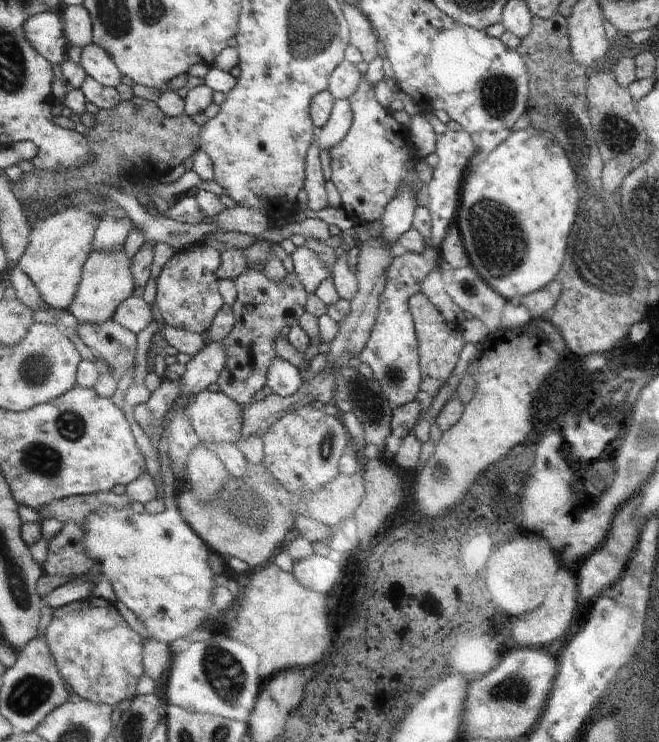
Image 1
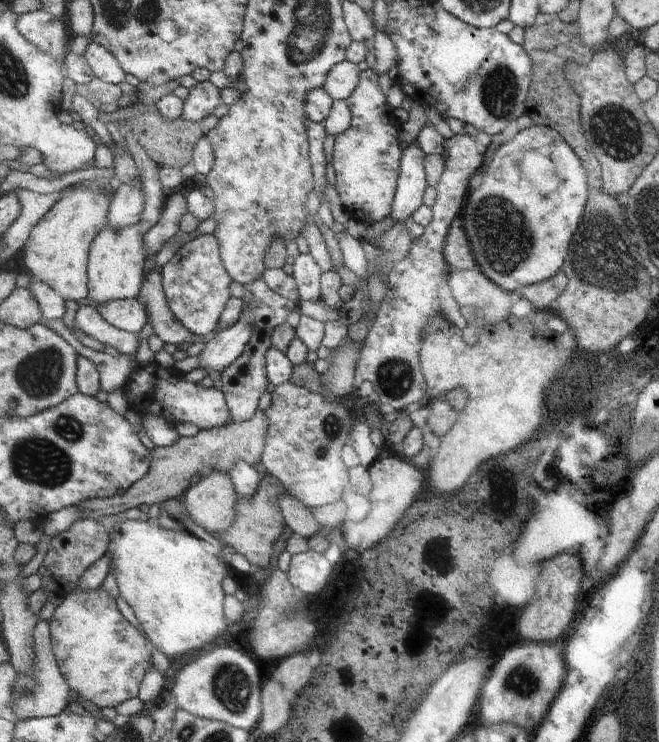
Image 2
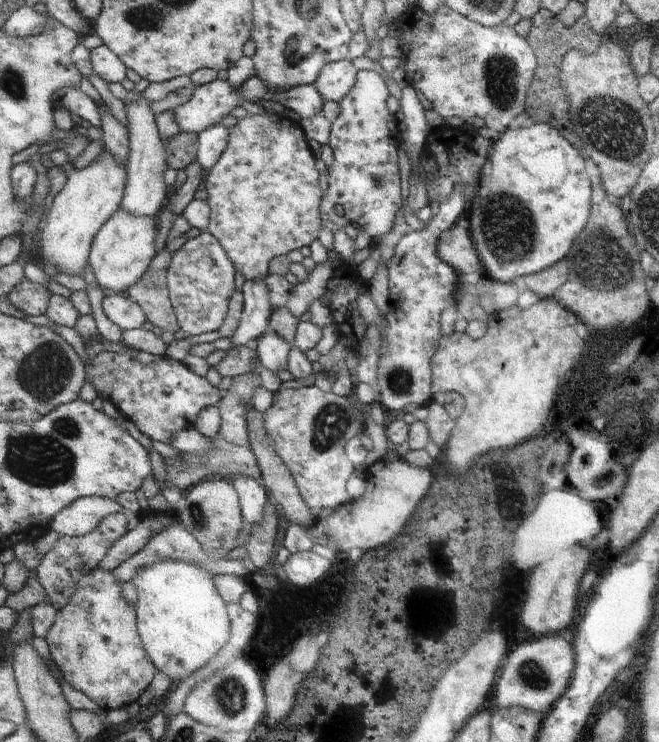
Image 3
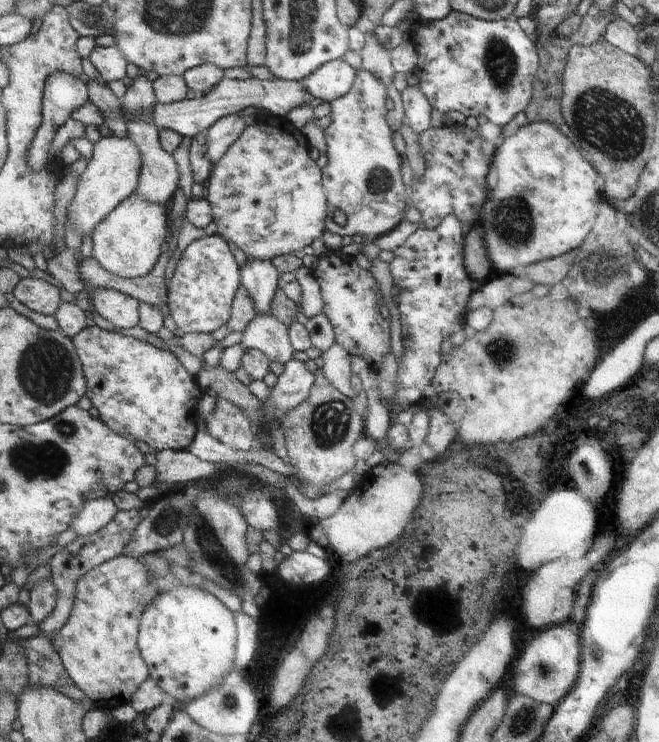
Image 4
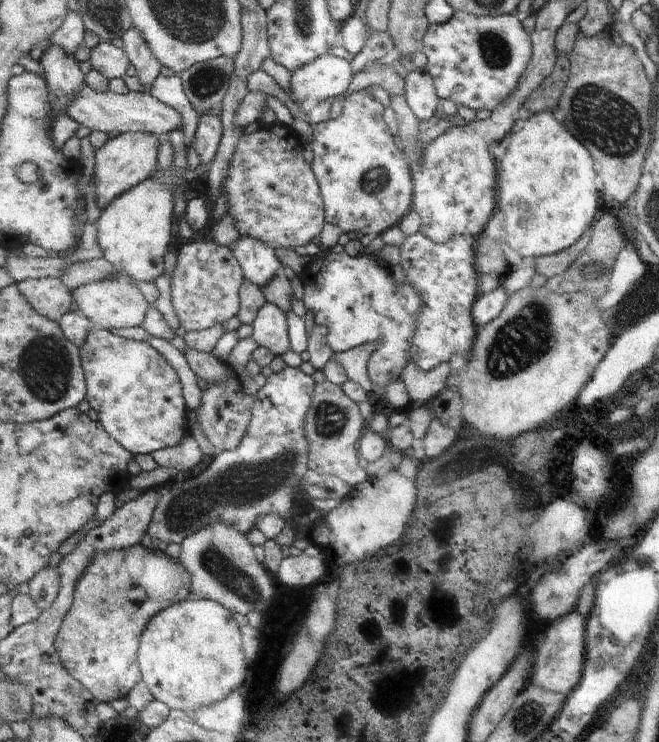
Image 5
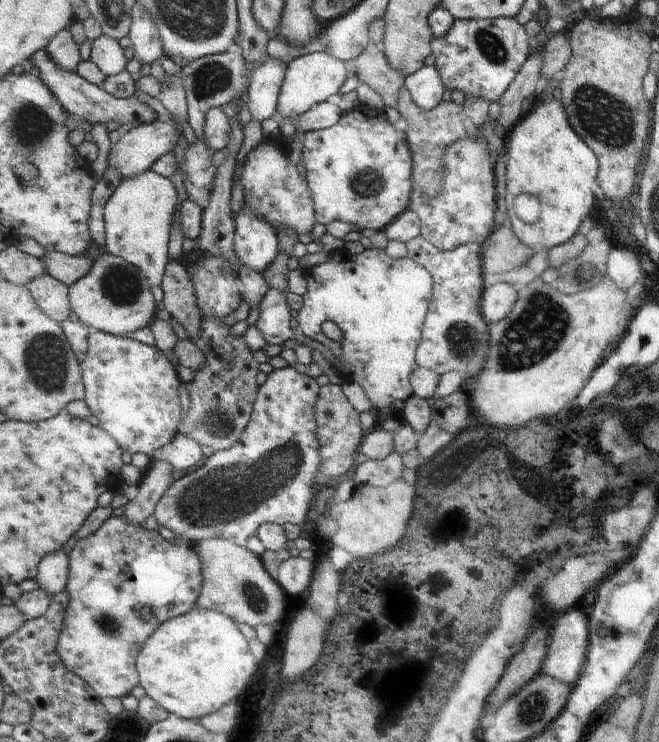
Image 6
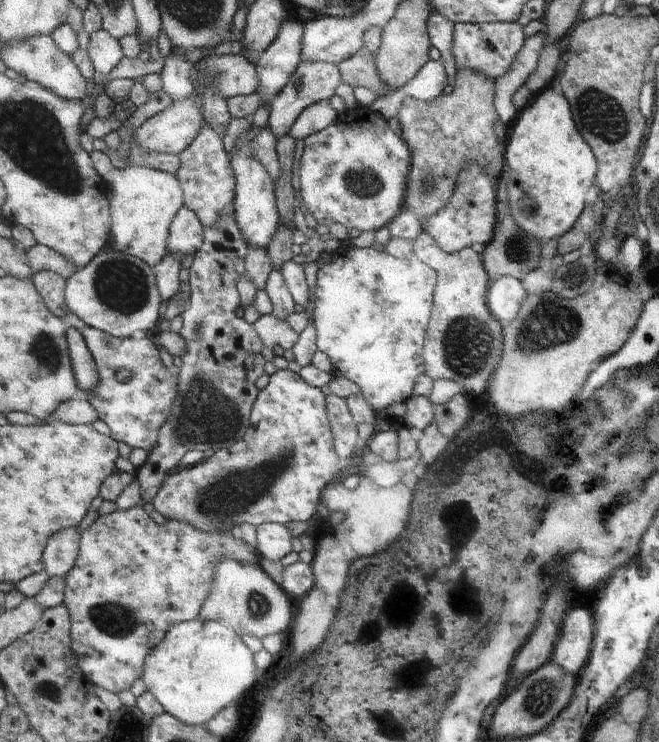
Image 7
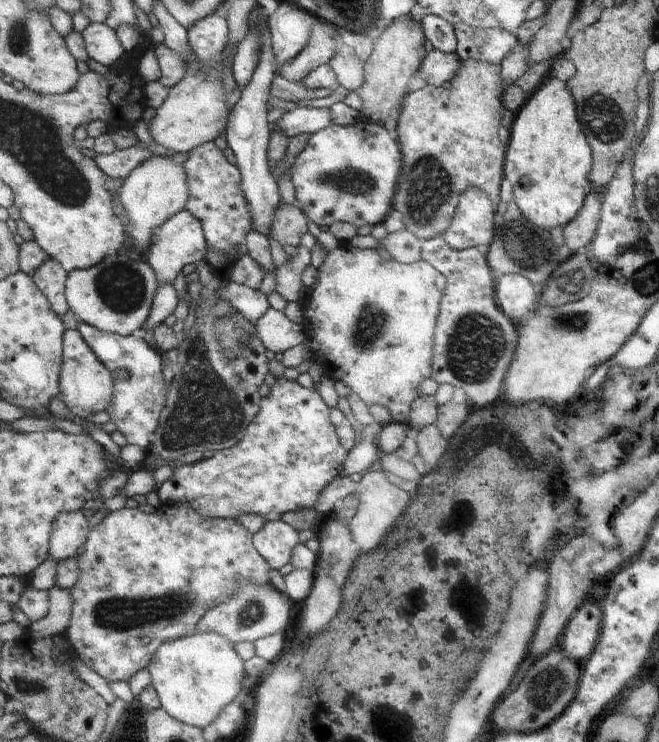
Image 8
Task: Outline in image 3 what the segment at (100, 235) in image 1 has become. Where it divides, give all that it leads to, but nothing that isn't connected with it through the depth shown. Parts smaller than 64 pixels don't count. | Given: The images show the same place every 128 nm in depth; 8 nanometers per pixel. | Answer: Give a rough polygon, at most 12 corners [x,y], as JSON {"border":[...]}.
{"border":[[141,92],[124,102],[129,180],[121,208],[154,217],[170,167]]}

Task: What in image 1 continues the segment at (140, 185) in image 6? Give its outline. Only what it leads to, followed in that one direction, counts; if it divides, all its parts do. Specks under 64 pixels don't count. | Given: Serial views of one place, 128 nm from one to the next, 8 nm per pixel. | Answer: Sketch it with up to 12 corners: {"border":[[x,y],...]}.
{"border":[[94,250],[70,306],[101,324],[137,294],[133,259]]}

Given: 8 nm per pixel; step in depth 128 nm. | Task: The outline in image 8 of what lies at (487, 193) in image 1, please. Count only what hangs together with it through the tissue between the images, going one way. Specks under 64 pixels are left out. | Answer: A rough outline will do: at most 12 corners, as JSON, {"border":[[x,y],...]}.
{"border":[[552,74],[526,97],[504,176],[545,230],[583,209],[595,162]]}

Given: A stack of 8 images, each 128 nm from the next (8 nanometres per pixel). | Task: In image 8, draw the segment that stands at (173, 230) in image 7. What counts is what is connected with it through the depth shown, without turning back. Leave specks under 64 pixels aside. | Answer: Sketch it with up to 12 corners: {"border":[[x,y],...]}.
{"border":[[185,209],[155,230],[147,262],[159,284],[208,254],[203,225]]}

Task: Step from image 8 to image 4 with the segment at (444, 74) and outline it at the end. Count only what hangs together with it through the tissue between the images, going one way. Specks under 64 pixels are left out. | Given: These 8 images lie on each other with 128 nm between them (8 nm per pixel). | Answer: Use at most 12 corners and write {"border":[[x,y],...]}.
{"border":[[420,86],[401,92],[405,119],[417,135],[431,126],[431,110]]}

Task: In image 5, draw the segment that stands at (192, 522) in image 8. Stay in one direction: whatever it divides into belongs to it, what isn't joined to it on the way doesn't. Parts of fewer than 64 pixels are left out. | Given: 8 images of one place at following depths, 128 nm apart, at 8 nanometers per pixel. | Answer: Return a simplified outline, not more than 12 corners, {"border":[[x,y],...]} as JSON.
{"border":[[95,552],[55,646],[97,702],[143,680],[149,622],[191,598],[179,558]]}

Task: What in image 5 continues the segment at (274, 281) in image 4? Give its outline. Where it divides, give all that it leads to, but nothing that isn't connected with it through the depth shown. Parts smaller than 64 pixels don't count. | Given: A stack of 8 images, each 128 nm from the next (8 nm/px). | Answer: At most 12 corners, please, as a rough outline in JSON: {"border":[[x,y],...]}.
{"border":[[241,235],[228,247],[259,288],[281,273],[276,251]]}

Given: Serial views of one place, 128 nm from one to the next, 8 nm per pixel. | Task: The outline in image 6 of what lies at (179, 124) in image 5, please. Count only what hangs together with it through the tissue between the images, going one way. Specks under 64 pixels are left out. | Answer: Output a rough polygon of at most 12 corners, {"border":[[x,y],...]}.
{"border":[[47,50],[30,59],[74,118],[138,127],[162,118],[137,96],[120,99]]}

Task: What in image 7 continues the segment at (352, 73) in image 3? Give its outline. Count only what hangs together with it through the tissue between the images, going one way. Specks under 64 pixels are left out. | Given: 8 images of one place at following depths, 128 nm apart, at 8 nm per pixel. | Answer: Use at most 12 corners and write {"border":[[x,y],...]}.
{"border":[[302,60],[270,106],[275,143],[303,110],[331,100],[338,64]]}

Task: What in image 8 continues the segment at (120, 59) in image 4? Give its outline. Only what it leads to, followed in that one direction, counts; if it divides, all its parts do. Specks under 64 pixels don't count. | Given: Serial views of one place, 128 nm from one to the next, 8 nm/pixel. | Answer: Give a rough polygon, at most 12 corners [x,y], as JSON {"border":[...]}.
{"border":[[90,22],[82,34],[90,58],[113,66],[126,54],[115,30]]}

